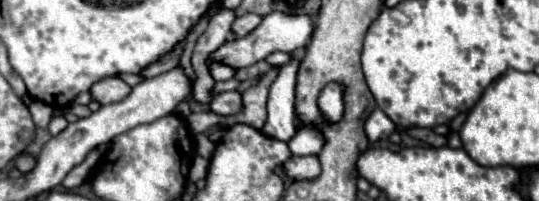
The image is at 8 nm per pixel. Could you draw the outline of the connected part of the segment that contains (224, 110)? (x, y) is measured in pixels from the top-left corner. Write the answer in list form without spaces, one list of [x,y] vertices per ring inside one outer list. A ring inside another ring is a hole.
[[[222,92],[222,94],[214,96],[212,110],[218,116],[234,116],[234,114],[240,114],[242,112],[242,98],[240,98],[238,92]]]

